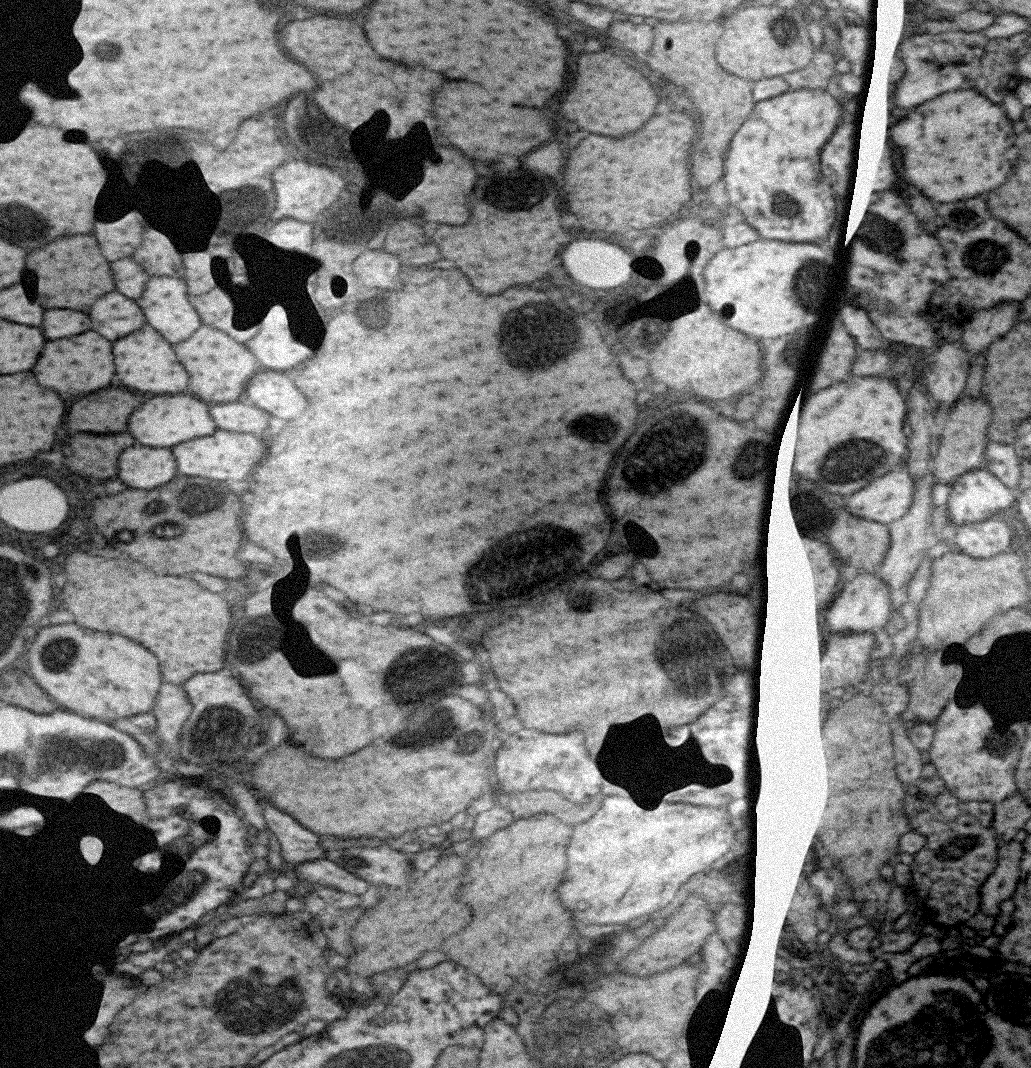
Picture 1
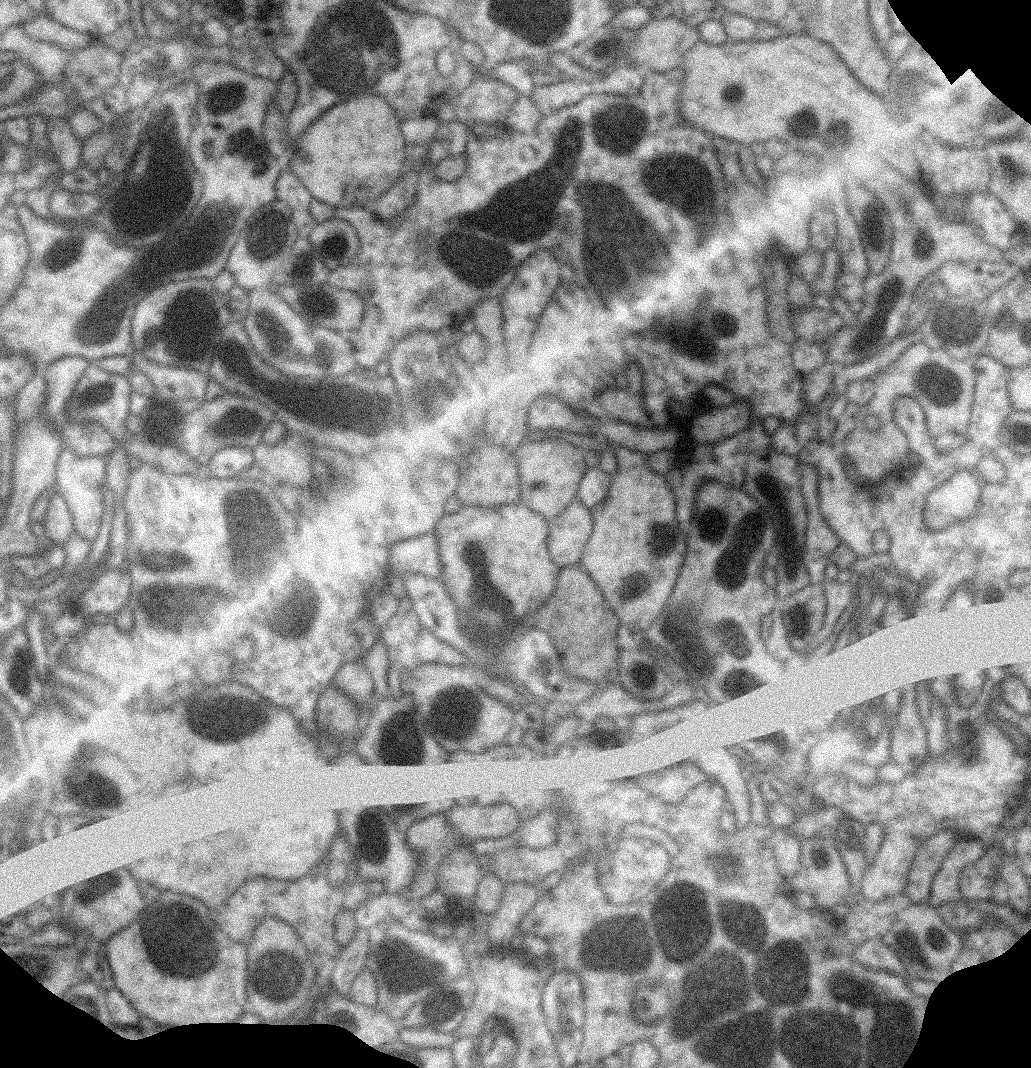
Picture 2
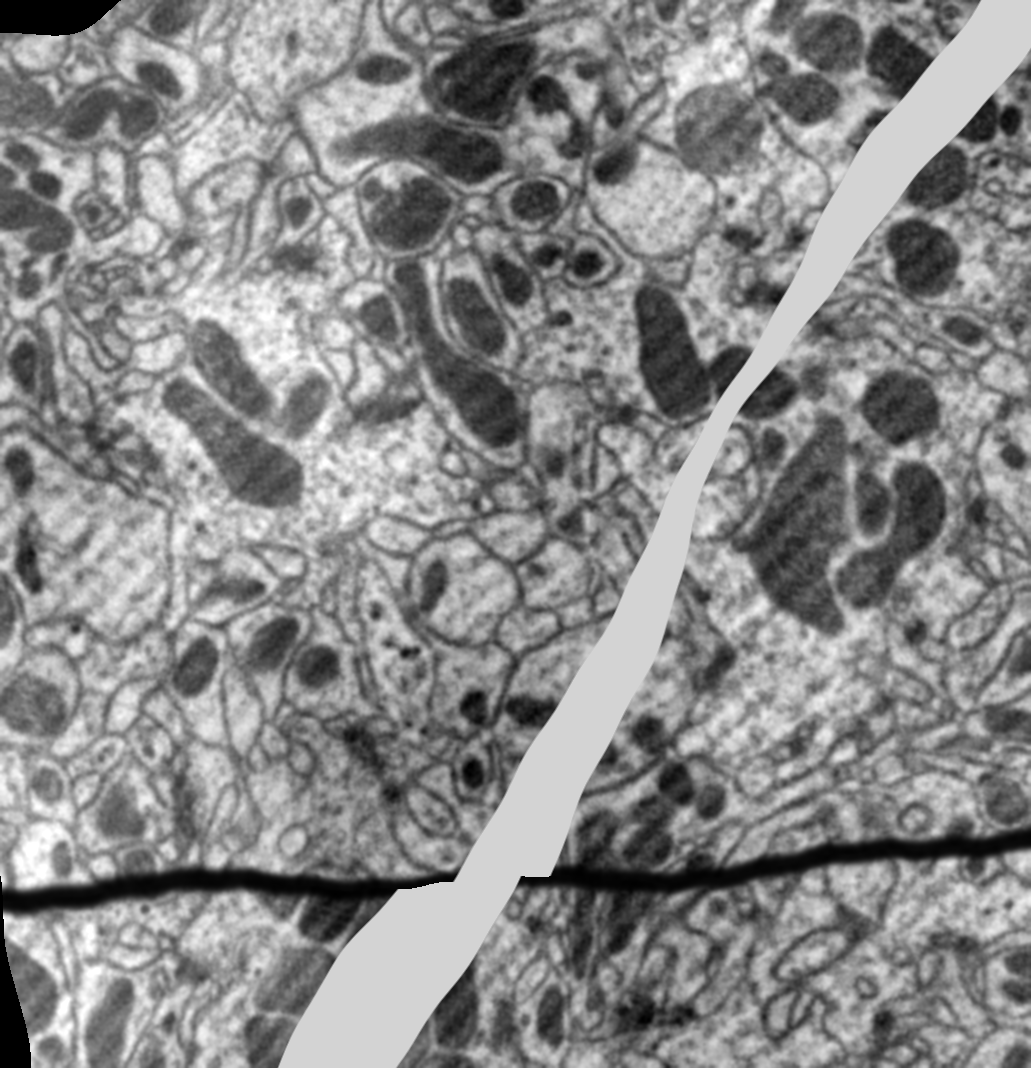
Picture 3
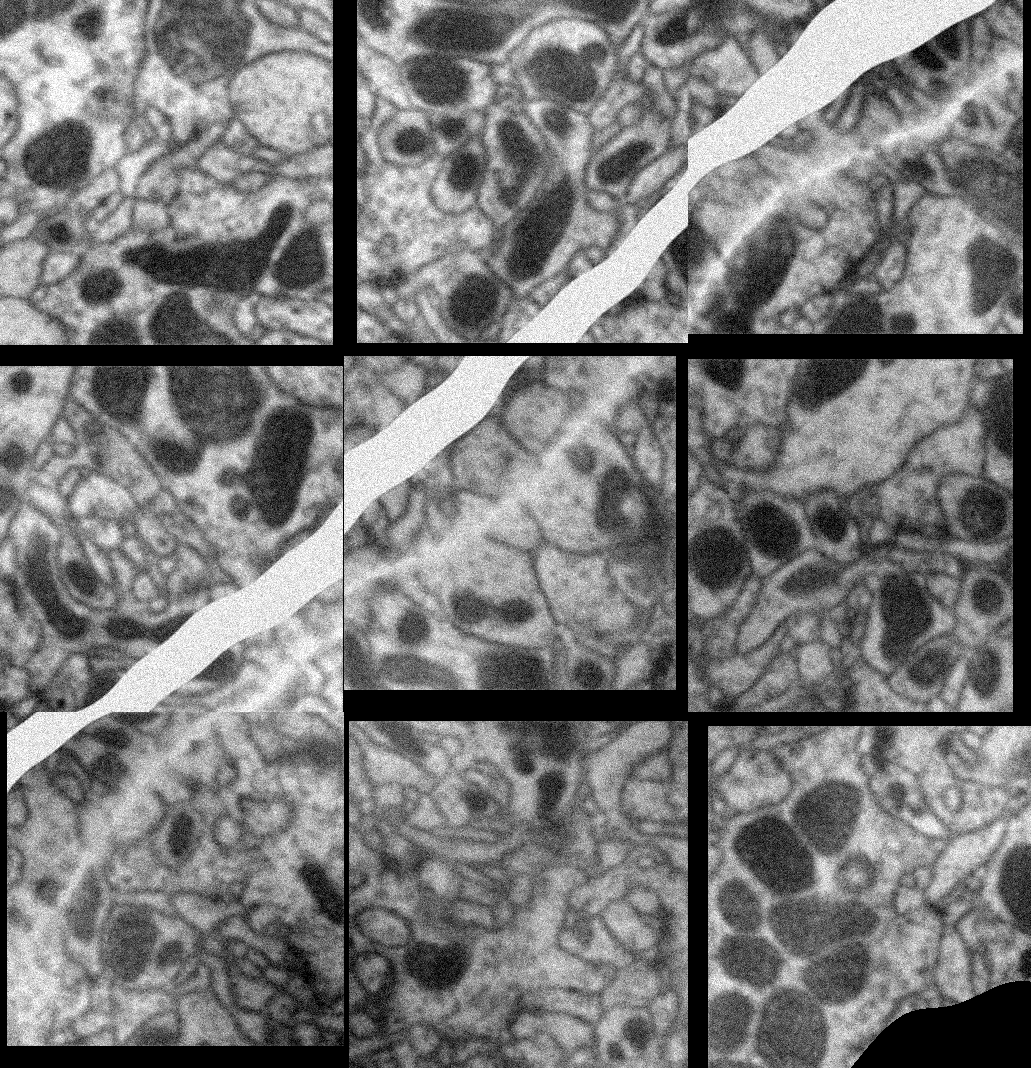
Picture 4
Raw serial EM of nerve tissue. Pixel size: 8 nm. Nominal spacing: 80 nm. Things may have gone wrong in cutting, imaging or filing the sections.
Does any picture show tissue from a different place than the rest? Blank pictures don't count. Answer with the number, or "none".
1

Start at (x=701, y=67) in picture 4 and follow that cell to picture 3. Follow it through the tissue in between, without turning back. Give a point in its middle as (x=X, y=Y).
(x=244, y=420)

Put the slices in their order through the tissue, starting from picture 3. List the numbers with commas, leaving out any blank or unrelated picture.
3, 2, 4

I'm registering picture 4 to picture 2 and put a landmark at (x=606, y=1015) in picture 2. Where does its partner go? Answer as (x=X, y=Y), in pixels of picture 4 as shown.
(x=894, y=841)

